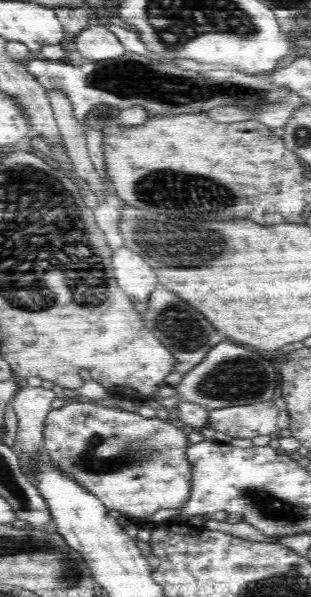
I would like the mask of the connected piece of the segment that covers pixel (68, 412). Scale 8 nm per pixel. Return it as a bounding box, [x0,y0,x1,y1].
[43,398,193,521]

